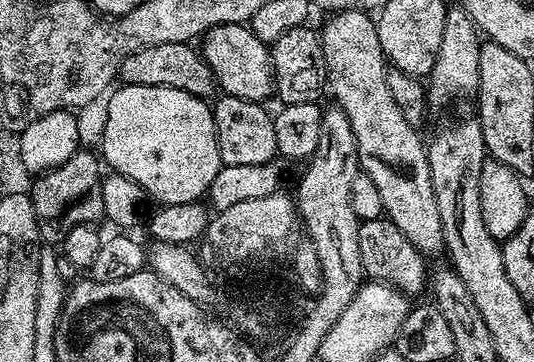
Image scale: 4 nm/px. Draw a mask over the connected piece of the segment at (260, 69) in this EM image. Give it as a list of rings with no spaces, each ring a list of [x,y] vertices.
[[[236,22],[211,28],[204,34],[199,49],[211,68],[216,85],[220,89],[222,86],[225,94],[259,103],[274,97],[273,55],[266,42],[259,40],[248,25]]]

